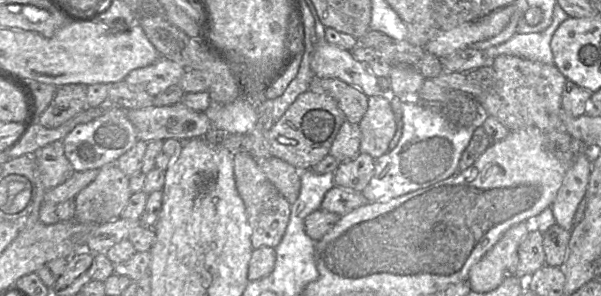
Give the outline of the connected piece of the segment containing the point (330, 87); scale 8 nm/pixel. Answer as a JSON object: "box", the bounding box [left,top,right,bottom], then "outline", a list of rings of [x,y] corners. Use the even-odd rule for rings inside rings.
{"box":[309,77,368,124],"outline":[[[313,77],[309,90],[325,92],[333,97],[350,123],[359,124],[367,111],[368,97],[359,89],[337,78]]]}

